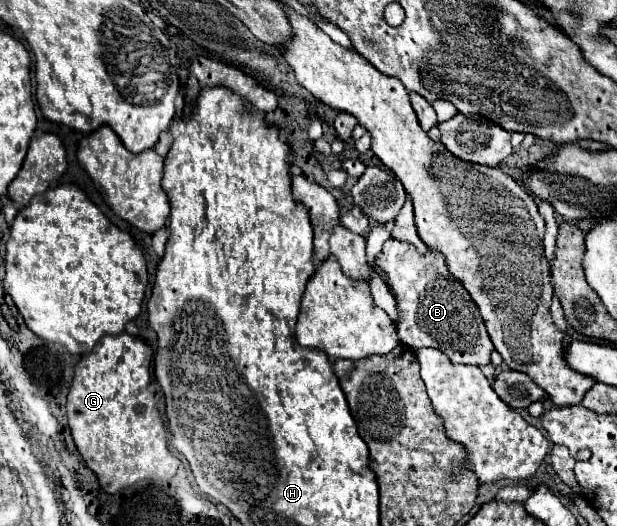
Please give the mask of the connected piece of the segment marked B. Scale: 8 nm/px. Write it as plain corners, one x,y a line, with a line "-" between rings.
388,238
384,242
384,248
376,260
378,268
386,274
388,278
388,286
394,292
396,298
396,310
398,310
398,324
396,324
396,332
398,338
410,346
410,348
438,348
444,354
450,356
452,362
456,364
476,364
476,366
484,366
490,362
490,352
494,350
490,336
484,328
482,316
476,308
476,304
472,302
470,294
464,290
464,286
448,272
444,256
440,252
428,252
428,254
420,254
412,244
400,242
396,238

